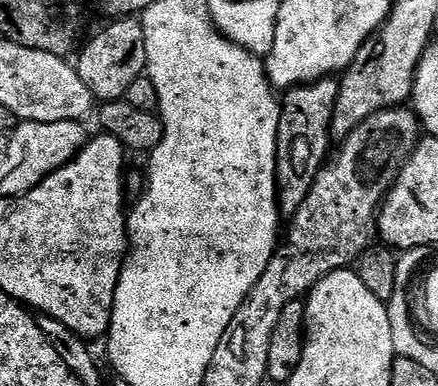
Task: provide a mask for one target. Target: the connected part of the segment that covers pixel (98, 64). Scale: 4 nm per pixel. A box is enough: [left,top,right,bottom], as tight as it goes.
[78,18,146,101]

